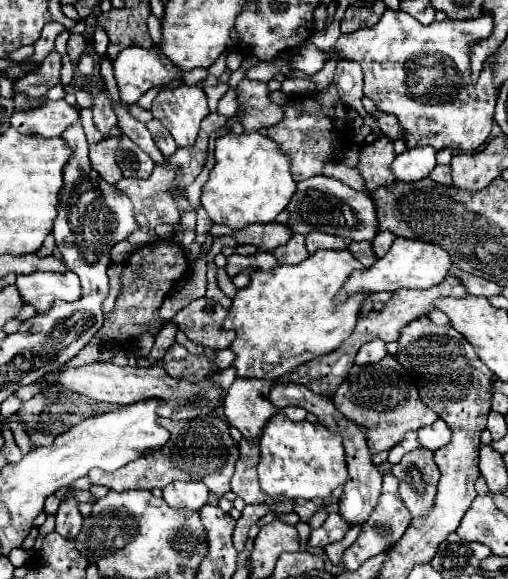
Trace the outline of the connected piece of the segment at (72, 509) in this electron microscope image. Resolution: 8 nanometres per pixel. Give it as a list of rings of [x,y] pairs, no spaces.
[[[70,489],[68,499],[60,503],[60,509],[56,513],[56,529],[54,531],[60,533],[62,537],[76,539],[76,535],[80,533],[80,527],[82,527],[82,515],[78,511],[78,501],[74,499],[72,489]]]

